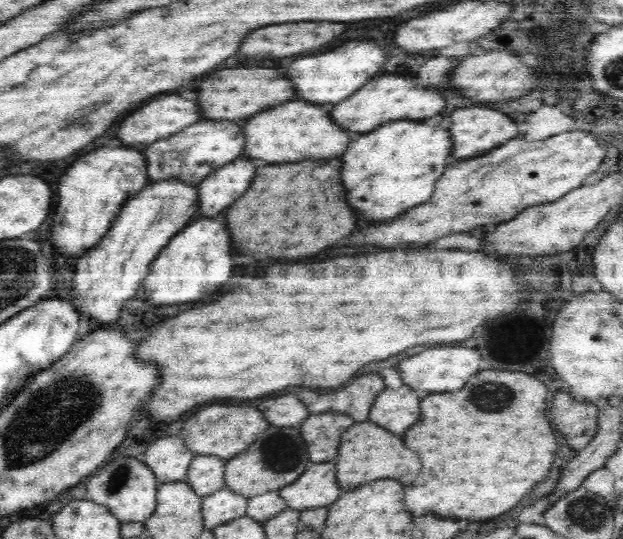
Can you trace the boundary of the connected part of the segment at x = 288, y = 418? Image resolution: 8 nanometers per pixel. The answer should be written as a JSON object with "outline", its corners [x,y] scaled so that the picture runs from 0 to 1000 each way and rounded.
{"outline":[[[453,733],[443,740],[421,744],[421,748],[408,740],[408,751],[440,788],[478,788],[494,770],[488,748],[475,733]]]}

